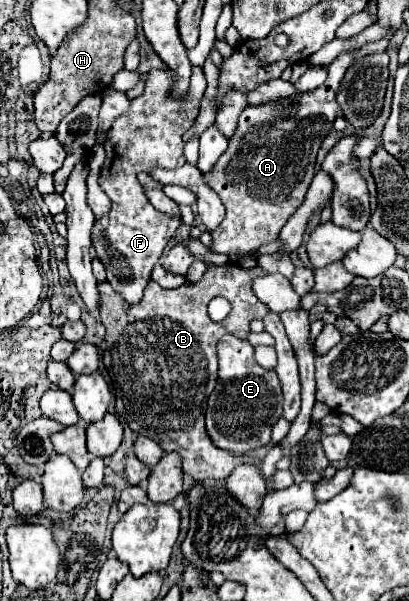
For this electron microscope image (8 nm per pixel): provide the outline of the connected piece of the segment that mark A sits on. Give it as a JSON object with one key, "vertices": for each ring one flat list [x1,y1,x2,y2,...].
{"vertices":[[357,49,345,51,333,63,329,63,327,81,313,91,301,93,299,97,293,97,291,101,275,101,275,103,257,105,257,107,245,107,245,111,239,117,237,131,229,139,227,151,215,163,213,173,209,173,205,177,209,187,221,197,221,201,227,209,225,219,211,233,213,243,209,245,209,249,213,253,253,255,261,245,277,239,281,227,289,221,289,217,297,211,297,207,305,199,309,183,315,175,315,157,317,157,319,145,325,139,325,135,333,129,333,121,339,115,335,91,337,91,343,75,345,75,345,69,351,65,351,61,357,57,357,53,359,53]]}

